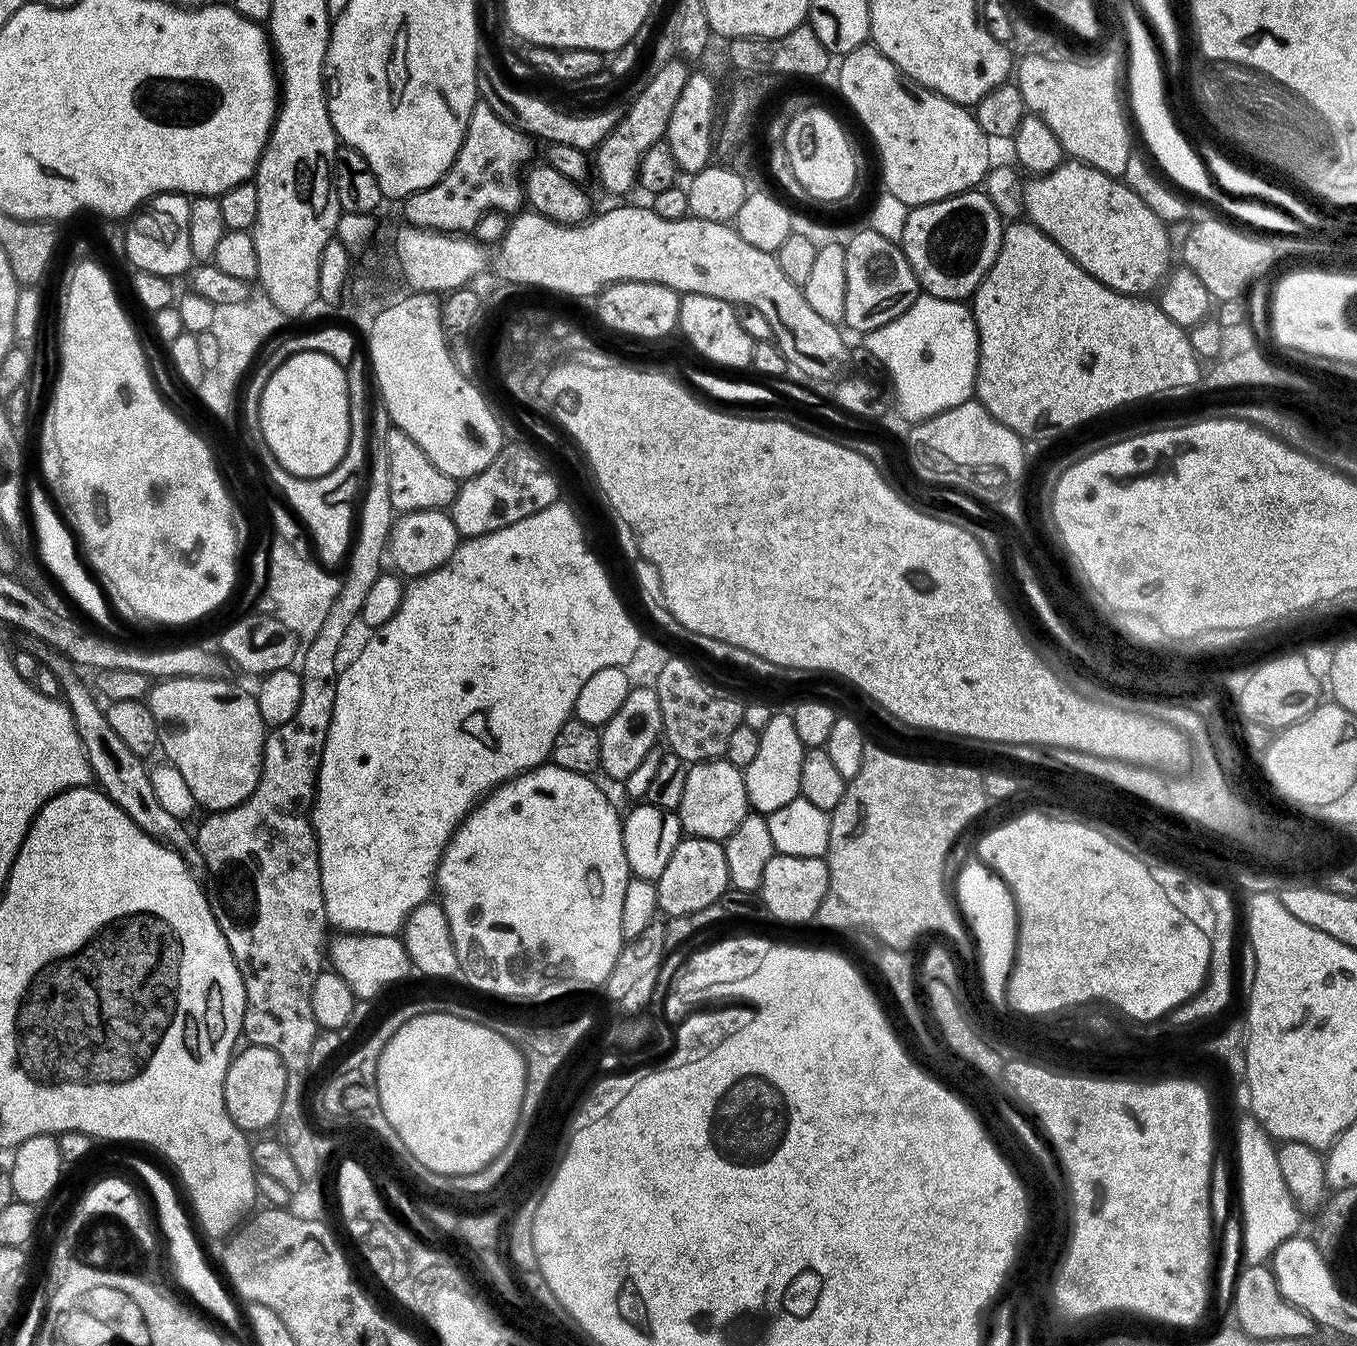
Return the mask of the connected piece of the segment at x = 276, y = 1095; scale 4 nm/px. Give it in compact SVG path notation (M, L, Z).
M257 1044L239 1049L228 1063L224 1079L224 1101L230 1118L246 1134L254 1134L264 1126L276 1124L286 1084L287 1071L282 1058L278 1058L274 1050Z

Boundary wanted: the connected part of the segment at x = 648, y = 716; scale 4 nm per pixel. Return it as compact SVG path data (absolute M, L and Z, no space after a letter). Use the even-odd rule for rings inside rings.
M634 686L626 694L626 702L622 702L618 714L614 714L614 718L610 718L610 722L606 722L600 728L602 742L600 772L617 782L626 781L645 761L646 754L661 743L663 735L662 706L658 706L655 687Z

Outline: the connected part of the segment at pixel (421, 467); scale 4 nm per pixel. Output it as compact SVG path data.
M395 426L389 427L389 429L384 436L382 450L388 459L390 502L393 509L400 514L418 510L434 510L435 508L451 509L456 497L457 481L442 474L442 470L438 470L438 466L434 466L434 462L430 462L430 458L426 458L422 446L418 446L418 442L414 442L414 438L410 438L410 434L406 434Z

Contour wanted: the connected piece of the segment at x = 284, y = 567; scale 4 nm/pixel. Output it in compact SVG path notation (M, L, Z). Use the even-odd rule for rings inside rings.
M296 538L291 541L300 560L280 560L280 556L271 559L266 597L272 603L271 611L276 617L301 641L308 642L318 630L322 630L322 622L326 622L326 614L330 614L330 606L334 606L338 598L342 580L335 571L325 568L315 555L310 554L309 541L304 540Z

